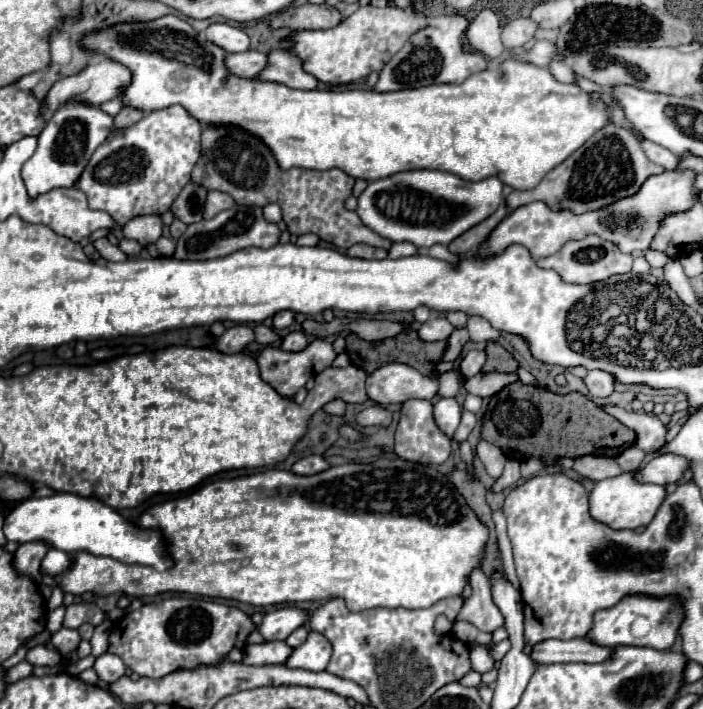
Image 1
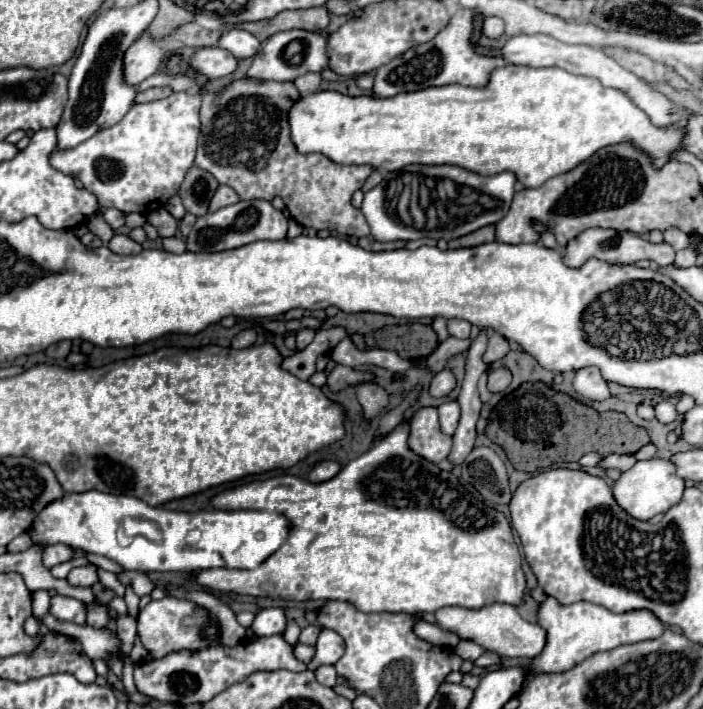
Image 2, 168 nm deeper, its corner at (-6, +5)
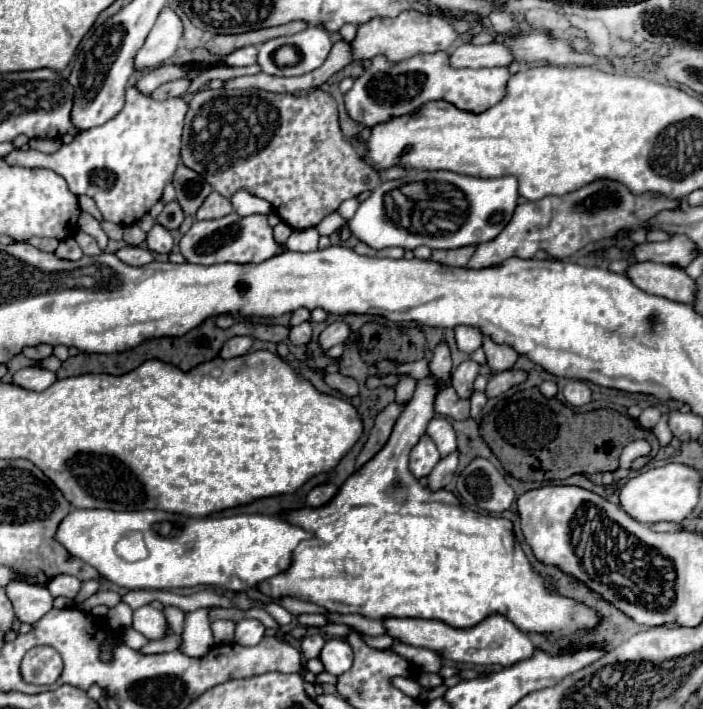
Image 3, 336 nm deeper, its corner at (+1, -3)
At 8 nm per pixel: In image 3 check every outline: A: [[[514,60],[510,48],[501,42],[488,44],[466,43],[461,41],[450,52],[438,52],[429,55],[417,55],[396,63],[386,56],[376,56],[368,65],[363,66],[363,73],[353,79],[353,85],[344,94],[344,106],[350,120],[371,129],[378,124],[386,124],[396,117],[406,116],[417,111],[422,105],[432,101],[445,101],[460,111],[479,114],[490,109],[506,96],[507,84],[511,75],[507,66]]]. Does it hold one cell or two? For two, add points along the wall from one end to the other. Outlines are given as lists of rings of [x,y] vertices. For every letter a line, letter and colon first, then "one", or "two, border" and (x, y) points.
A: two, border (448, 53), (447, 62), (455, 68), (506, 67)

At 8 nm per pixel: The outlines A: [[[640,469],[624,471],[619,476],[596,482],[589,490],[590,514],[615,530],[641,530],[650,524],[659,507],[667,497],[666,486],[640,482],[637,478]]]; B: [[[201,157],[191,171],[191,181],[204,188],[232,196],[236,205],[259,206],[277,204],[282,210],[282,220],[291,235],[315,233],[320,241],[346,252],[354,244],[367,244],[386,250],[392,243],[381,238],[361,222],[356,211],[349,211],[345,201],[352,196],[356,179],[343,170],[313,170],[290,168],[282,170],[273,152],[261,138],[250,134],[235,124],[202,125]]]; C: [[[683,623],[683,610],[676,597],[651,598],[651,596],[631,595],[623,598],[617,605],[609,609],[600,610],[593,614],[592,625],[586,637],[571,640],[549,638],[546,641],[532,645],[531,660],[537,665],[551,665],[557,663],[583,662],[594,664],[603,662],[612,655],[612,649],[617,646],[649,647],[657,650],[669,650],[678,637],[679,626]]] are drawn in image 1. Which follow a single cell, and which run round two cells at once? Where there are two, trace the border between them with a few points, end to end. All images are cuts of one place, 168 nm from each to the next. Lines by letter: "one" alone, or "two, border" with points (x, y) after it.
A: one
B: one
C: two, border (584, 639), (598, 644), (612, 648)

